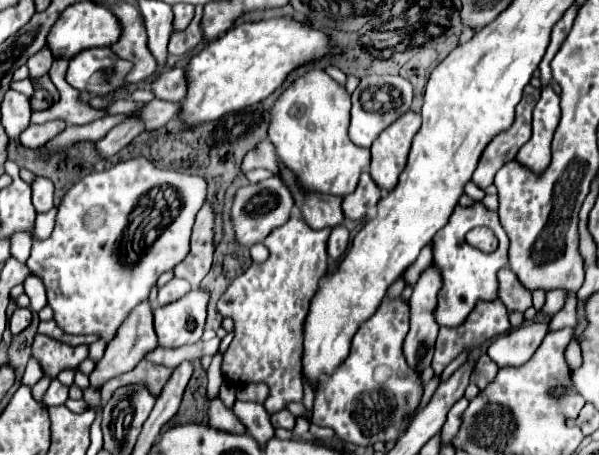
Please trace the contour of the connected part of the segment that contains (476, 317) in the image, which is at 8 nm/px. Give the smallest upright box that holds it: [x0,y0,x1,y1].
[432,299,510,377]

